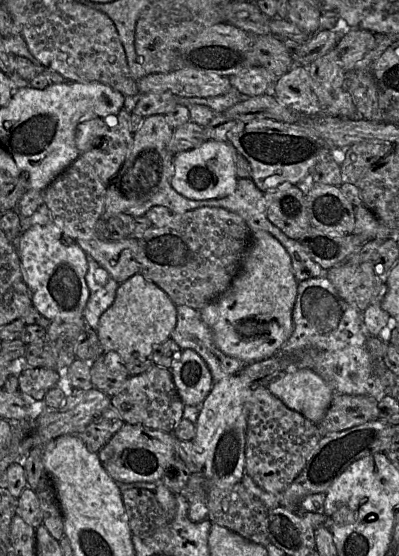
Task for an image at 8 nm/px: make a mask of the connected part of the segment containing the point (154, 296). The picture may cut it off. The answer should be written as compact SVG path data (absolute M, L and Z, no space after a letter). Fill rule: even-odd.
M135 274L122 282L113 304L101 315L96 329L103 352L118 354L124 364L131 360L145 360L171 337L177 323L176 304L155 283L142 274Z

